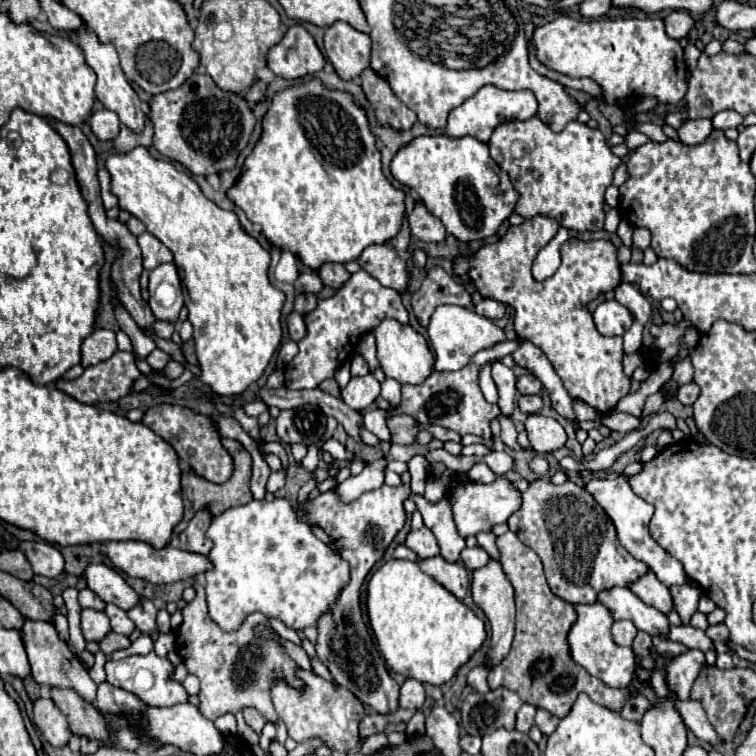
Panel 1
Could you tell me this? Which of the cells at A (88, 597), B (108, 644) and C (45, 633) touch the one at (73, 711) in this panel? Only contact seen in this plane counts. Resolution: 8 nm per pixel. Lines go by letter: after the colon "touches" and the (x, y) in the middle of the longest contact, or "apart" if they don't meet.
A: apart
B: apart
C: touches (75, 691)

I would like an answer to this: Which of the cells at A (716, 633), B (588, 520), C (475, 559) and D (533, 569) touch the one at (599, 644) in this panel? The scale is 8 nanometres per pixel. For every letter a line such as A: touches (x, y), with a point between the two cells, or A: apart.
A: apart
B: touches (585, 603)
C: apart
D: touches (582, 665)

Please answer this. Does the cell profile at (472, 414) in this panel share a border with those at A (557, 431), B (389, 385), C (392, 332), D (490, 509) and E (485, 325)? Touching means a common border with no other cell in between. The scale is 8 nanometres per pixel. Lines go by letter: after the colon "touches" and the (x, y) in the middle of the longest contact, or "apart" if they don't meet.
A: apart
B: touches (400, 397)
C: touches (418, 383)
D: apart
E: touches (470, 359)

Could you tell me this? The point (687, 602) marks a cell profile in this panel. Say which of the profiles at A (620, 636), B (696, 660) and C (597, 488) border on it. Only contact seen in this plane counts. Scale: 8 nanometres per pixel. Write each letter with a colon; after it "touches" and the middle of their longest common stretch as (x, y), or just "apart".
A: apart
B: apart
C: touches (684, 582)

